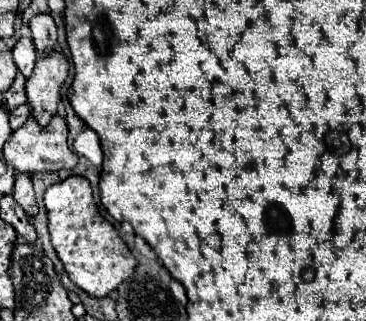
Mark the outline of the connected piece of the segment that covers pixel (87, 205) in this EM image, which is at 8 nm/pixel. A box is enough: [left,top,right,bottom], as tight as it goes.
[44,176,138,298]

